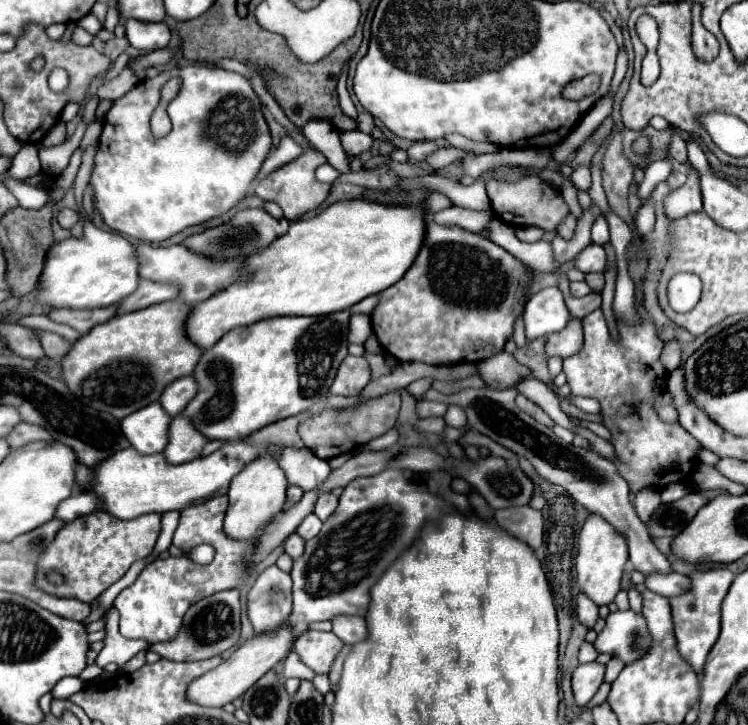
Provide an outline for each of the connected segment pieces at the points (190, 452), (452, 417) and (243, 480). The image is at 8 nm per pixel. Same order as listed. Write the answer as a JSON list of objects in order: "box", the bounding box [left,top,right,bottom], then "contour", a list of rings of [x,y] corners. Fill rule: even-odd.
[{"box":[162,416,206,464],"contour":[[[176,416],[172,418],[168,446],[164,448],[162,454],[164,458],[170,460],[170,464],[184,464],[198,458],[204,444],[206,444],[204,436],[200,436],[184,416]]]},{"box":[444,404,466,428],"contour":[[[452,404],[448,406],[448,412],[444,414],[444,420],[448,426],[454,426],[454,428],[462,428],[466,424],[466,416],[464,416],[464,410],[458,408],[458,404]]]},{"box":[224,444,288,540],"contour":[[[266,444],[262,448],[260,456],[254,458],[250,464],[246,464],[238,476],[234,476],[230,490],[228,490],[230,508],[228,508],[226,520],[224,520],[224,532],[230,538],[236,538],[236,540],[252,538],[266,520],[270,520],[284,508],[288,480],[284,480],[284,474],[280,472],[280,464],[276,464],[276,456],[282,450],[284,450],[284,446]]]}]

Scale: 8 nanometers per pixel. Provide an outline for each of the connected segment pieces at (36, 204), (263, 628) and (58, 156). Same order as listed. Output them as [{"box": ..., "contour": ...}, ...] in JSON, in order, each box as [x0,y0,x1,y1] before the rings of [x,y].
[{"box":[4,178,52,210],"contour":[[[8,178],[4,181],[4,184],[6,188],[16,196],[16,200],[20,202],[22,208],[38,210],[38,208],[42,208],[44,204],[52,202],[52,194],[50,194],[50,192],[38,190],[38,188],[32,188],[32,186],[26,186],[26,184],[22,184],[20,180]]]},{"box":[248,566,292,634],"contour":[[[278,566],[266,568],[248,592],[248,616],[256,634],[288,626],[292,612],[292,580]]]},{"box":[36,122,86,174],"contour":[[[80,122],[76,132],[72,136],[68,136],[66,142],[60,144],[58,148],[54,148],[54,150],[52,148],[44,148],[44,144],[36,144],[38,158],[42,160],[42,170],[48,172],[48,174],[60,174],[68,166],[68,160],[70,160],[72,152],[80,146],[84,130],[86,130],[86,124]]]}]

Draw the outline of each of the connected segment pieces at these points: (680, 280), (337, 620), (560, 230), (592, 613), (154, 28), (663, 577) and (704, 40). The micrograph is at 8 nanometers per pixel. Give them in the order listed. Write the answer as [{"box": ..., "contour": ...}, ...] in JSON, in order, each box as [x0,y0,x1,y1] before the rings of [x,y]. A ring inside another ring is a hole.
[{"box":[668,274,702,312],"contour":[[[676,274],[668,282],[668,300],[678,312],[692,310],[700,300],[700,292],[702,280],[696,274]]]},{"box":[332,616,366,644],"contour":[[[334,616],[332,618],[332,632],[344,644],[356,644],[366,638],[366,622],[360,616]]]},{"box":[556,212,576,238],"contour":[[[570,212],[560,224],[558,224],[558,228],[556,228],[556,234],[560,234],[560,236],[564,236],[564,238],[572,238],[572,234],[574,234],[574,228],[576,228],[576,218],[574,218],[574,214]]]},{"box":[576,594,598,630],"contour":[[[580,594],[580,596],[578,596],[576,612],[578,612],[578,620],[580,620],[588,630],[592,630],[594,624],[596,624],[596,620],[598,620],[598,606],[596,606],[590,598],[586,598],[584,594]]]},{"box":[124,20,172,52],"contour":[[[126,20],[124,26],[126,26],[128,42],[138,50],[152,52],[156,48],[166,48],[172,38],[172,30],[168,28],[166,22]]]},{"box":[646,574,688,598],"contour":[[[650,574],[646,576],[646,588],[650,588],[652,592],[660,594],[660,596],[666,596],[666,598],[672,598],[672,596],[678,596],[680,592],[686,592],[688,590],[688,576],[682,576],[682,574]]]},{"box":[692,4,718,62],"contour":[[[694,4],[692,7],[692,50],[698,60],[710,62],[718,56],[716,38],[702,26],[701,10],[700,4]]]}]

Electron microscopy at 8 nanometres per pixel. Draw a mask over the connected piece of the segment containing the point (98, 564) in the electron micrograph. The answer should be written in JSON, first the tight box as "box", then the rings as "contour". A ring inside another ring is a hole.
{"box":[36,512,162,604],"contour":[[[92,512],[80,516],[72,522],[66,522],[54,540],[44,548],[36,564],[36,586],[48,594],[60,598],[76,598],[90,604],[96,600],[108,586],[120,580],[126,570],[136,562],[152,554],[156,538],[162,530],[160,514],[142,514],[134,520],[118,520],[108,512]],[[54,568],[64,574],[66,582],[62,586],[52,586],[46,580],[46,572]]]}

